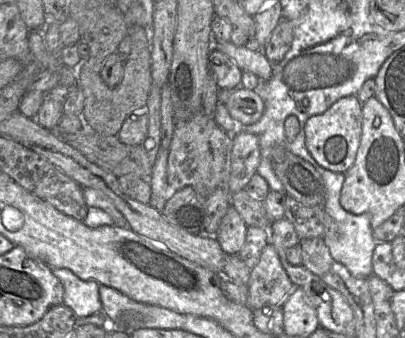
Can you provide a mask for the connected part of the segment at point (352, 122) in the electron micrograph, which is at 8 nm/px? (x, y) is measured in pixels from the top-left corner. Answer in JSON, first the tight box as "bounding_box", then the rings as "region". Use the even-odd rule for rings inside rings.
{"bounding_box":[306,95,362,174],"region":[[[356,95],[342,97],[324,113],[306,121],[306,147],[320,166],[345,174],[354,164],[362,135],[362,104]]]}

